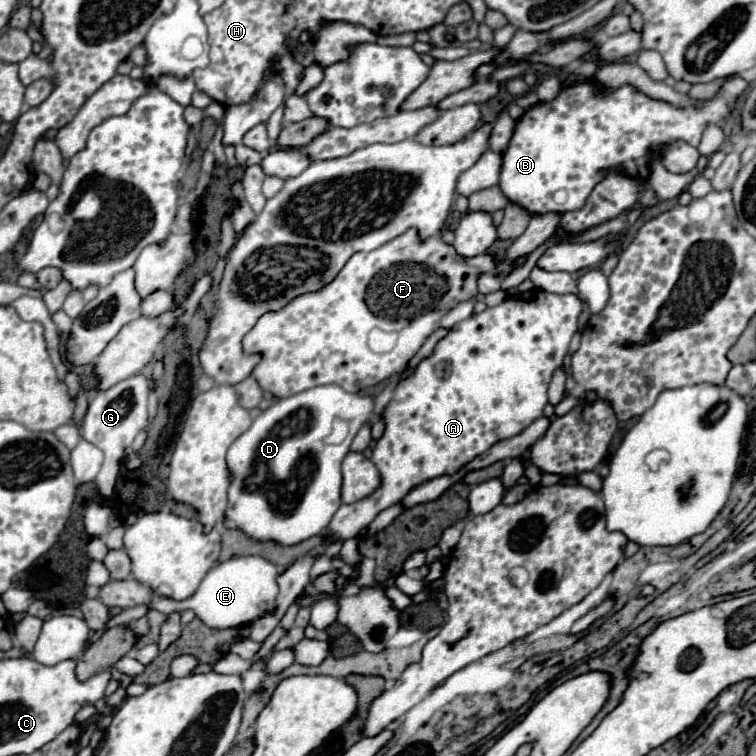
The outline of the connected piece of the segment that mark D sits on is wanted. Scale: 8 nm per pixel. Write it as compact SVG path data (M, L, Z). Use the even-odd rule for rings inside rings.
M325 384L325 386L315 386L309 388L305 392L299 392L295 396L283 398L283 400L275 400L267 410L263 410L251 424L251 428L247 432L243 432L229 448L227 452L227 468L229 468L229 476L231 476L231 484L227 490L227 510L225 510L225 518L231 520L235 526L233 528L241 528L241 532L245 532L245 536L253 536L253 540L277 540L277 544L299 544L301 540L307 540L311 536L319 536L321 532L325 532L325 528L329 526L333 514L337 512L337 508L341 506L341 462L349 452L349 444L353 440L353 436L357 434L357 430L369 420L373 412L373 400L369 396L359 396L359 394L349 394L345 392L339 384ZM335 418L345 418L351 426L349 436L345 438L345 442L333 446L333 444L325 444L323 438L331 434L331 422Z

